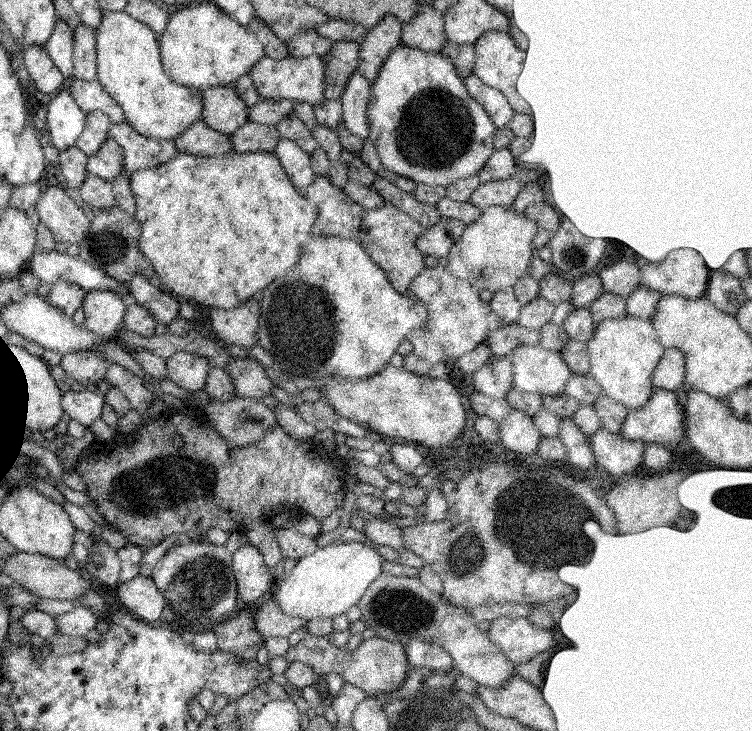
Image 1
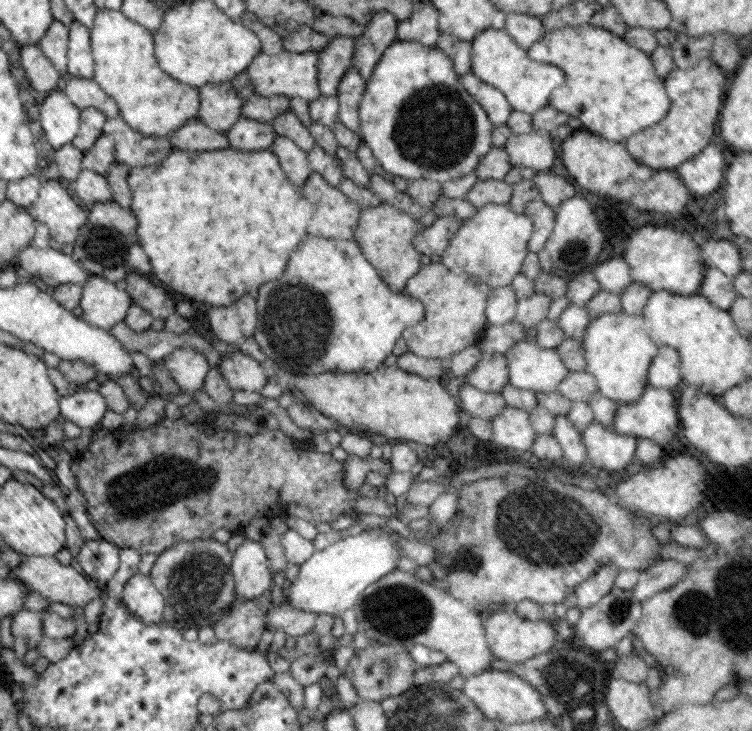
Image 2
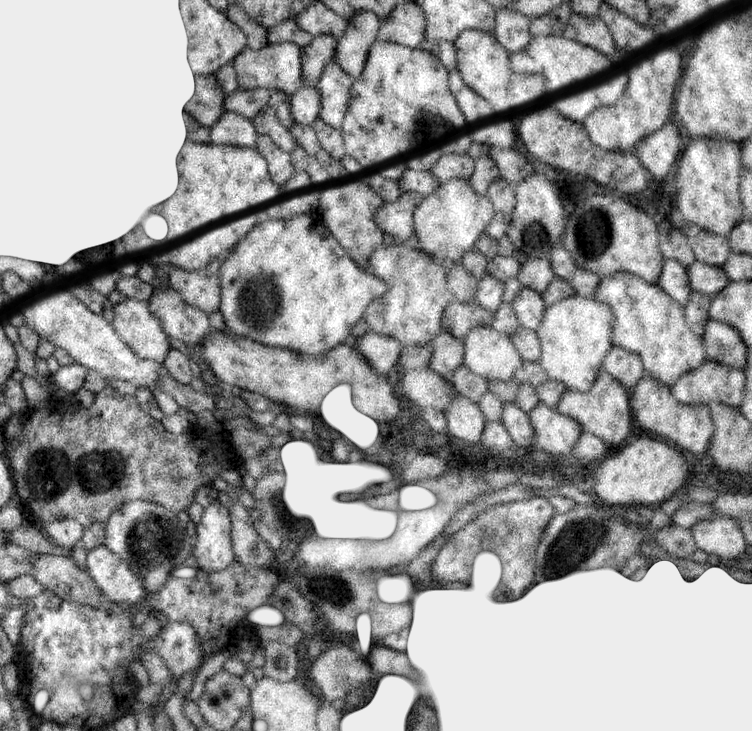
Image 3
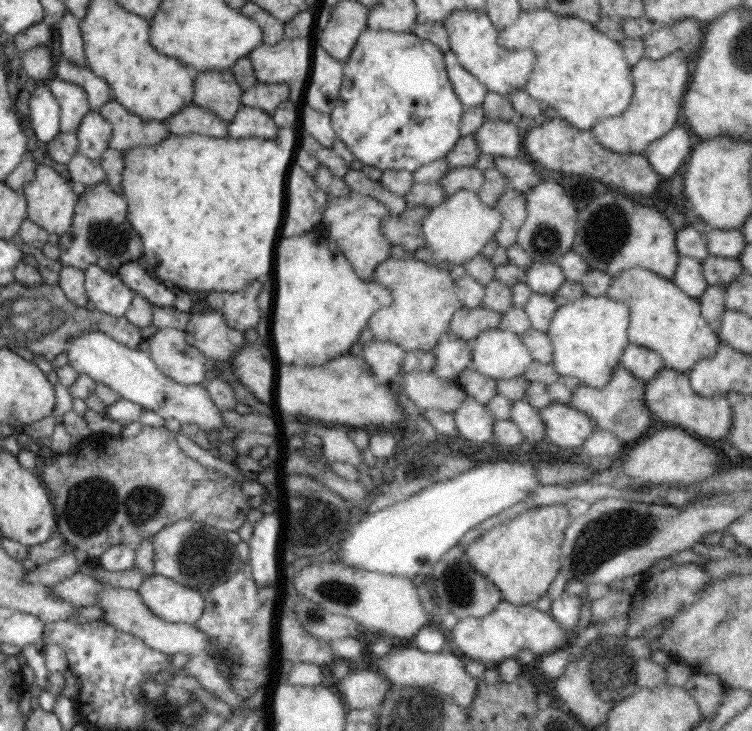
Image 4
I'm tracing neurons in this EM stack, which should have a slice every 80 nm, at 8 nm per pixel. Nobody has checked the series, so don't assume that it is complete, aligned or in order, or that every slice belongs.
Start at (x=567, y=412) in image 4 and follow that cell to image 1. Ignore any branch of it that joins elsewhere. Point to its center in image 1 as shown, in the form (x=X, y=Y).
(x=616, y=455)

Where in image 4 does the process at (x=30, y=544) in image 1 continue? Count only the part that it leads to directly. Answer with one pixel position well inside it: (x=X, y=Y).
(x=13, y=498)

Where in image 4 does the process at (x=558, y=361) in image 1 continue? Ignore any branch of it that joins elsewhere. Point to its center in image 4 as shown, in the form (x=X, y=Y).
(x=499, y=354)

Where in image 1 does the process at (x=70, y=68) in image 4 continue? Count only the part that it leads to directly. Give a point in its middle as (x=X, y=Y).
(x=91, y=96)

